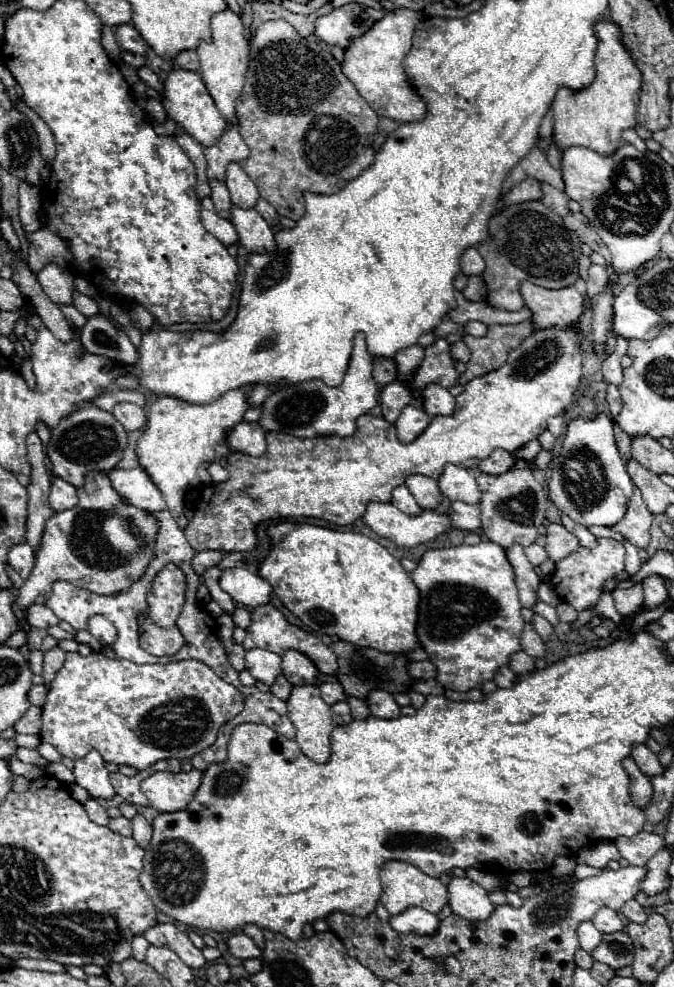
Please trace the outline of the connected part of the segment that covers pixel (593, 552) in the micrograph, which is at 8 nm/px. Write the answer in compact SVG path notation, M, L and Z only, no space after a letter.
M597 539L597 545L587 549L579 547L577 551L569 553L565 559L555 563L555 573L551 577L553 589L561 597L561 601L573 605L577 611L593 607L601 597L601 587L607 579L611 579L615 573L625 569L625 547L617 539Z

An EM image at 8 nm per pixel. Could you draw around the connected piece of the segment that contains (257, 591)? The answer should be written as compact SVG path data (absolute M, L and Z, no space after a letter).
M241 567L225 569L221 573L219 585L223 591L227 591L235 603L245 607L259 607L269 601L271 587L265 579L261 579L257 573L251 573Z

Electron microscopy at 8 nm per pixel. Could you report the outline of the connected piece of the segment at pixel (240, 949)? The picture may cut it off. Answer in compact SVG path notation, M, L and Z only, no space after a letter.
M231 933L227 937L227 949L231 951L233 957L239 959L253 959L253 957L261 957L261 949L255 945L255 941L251 937L247 937L245 933Z

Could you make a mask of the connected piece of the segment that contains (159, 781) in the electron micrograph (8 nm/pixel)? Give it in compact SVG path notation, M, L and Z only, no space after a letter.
M195 769L189 773L153 773L143 779L141 791L159 813L183 811L201 785L201 777L203 773Z

